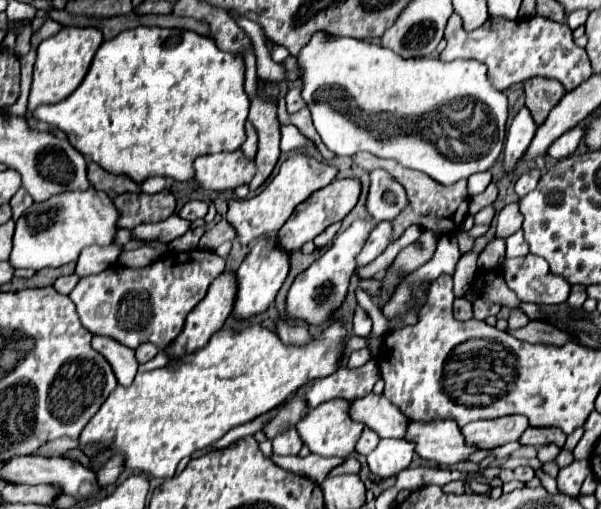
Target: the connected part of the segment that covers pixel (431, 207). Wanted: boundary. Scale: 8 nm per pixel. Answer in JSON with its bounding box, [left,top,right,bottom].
[352,152,470,242]

